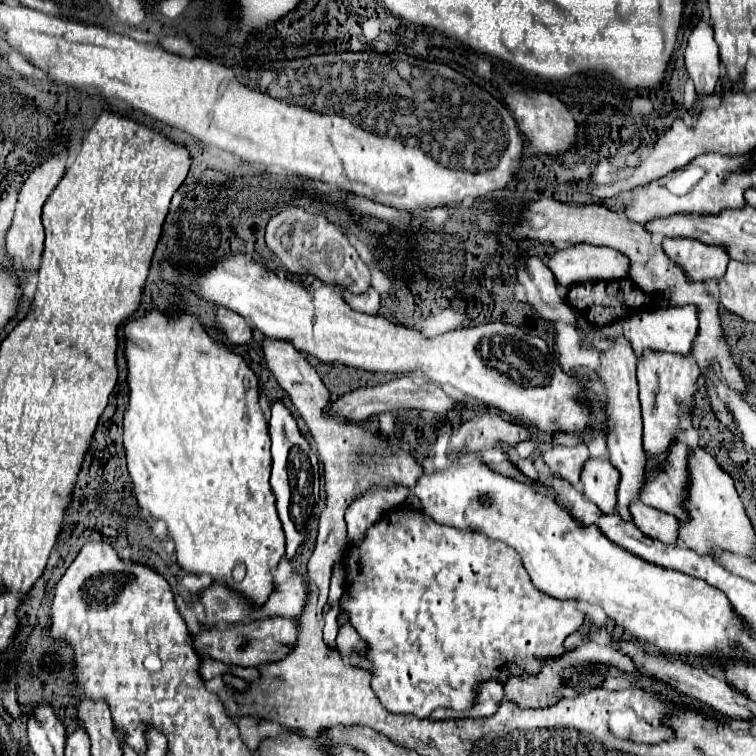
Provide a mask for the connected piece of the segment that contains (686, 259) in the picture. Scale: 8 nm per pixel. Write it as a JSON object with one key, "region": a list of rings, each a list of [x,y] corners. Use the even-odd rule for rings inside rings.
{"region":[[[666,237],[662,241],[664,251],[676,265],[682,265],[688,277],[696,281],[716,279],[724,275],[724,269],[730,261],[728,253],[722,247],[712,247],[706,243],[700,243],[696,239],[670,239]]]}

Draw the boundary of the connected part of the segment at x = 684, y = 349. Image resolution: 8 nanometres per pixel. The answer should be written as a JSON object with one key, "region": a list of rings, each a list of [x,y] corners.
{"region":[[[646,307],[646,309],[636,309],[624,319],[620,319],[624,327],[624,337],[632,343],[636,357],[644,349],[656,349],[656,351],[670,351],[678,355],[690,355],[692,343],[696,337],[698,321],[696,321],[696,307],[678,307],[678,309],[664,309],[664,307]]]}

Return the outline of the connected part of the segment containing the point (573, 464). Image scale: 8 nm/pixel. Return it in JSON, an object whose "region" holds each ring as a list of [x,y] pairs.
{"region":[[[578,443],[574,447],[554,445],[542,453],[542,459],[550,467],[550,471],[564,477],[572,485],[580,481],[580,469],[584,461],[588,461],[588,457],[588,447],[584,443]]]}

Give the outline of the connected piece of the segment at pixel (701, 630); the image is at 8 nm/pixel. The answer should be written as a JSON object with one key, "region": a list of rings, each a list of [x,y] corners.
{"region":[[[466,451],[448,455],[448,465],[444,469],[424,471],[412,493],[418,497],[424,513],[432,515],[440,525],[450,525],[456,529],[480,529],[490,539],[504,541],[516,549],[534,587],[542,593],[556,599],[576,599],[590,605],[600,605],[610,619],[624,627],[628,635],[648,641],[666,653],[688,651],[692,655],[714,657],[712,653],[716,651],[738,647],[738,643],[728,635],[728,627],[732,627],[736,635],[744,635],[740,633],[740,625],[736,625],[736,617],[732,617],[732,609],[728,609],[728,601],[724,601],[724,593],[704,585],[704,581],[686,577],[684,573],[656,569],[656,565],[644,565],[640,557],[632,557],[632,553],[624,553],[624,549],[612,545],[612,541],[608,541],[596,527],[576,527],[576,521],[572,521],[564,509],[556,509],[552,501],[544,501],[544,497],[526,487],[526,483],[492,471],[482,461],[482,453],[474,453],[472,459]]]}

